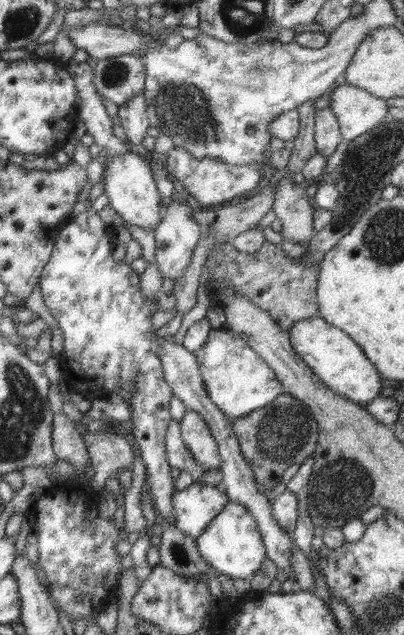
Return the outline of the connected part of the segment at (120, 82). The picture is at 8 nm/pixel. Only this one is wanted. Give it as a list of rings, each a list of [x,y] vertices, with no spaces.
[[[116,55],[92,64],[93,87],[103,100],[122,106],[145,88],[146,68],[139,55]]]

